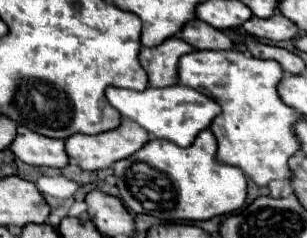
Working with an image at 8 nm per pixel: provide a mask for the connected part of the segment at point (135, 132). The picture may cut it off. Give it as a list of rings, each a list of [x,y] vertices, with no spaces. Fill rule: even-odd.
[[[124,119],[116,131],[100,135],[82,135],[68,137],[66,149],[72,163],[86,171],[100,171],[112,167],[116,161],[134,155],[150,141],[148,133],[140,129],[134,121]]]

